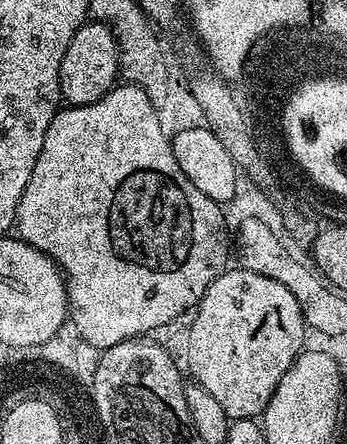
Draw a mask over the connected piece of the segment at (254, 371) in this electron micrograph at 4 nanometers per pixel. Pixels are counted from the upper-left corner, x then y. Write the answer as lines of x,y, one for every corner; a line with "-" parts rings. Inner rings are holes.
229,267
207,287
192,317
190,378
223,406
230,419
260,418
279,387
279,379
306,348
307,326
291,291
265,275

